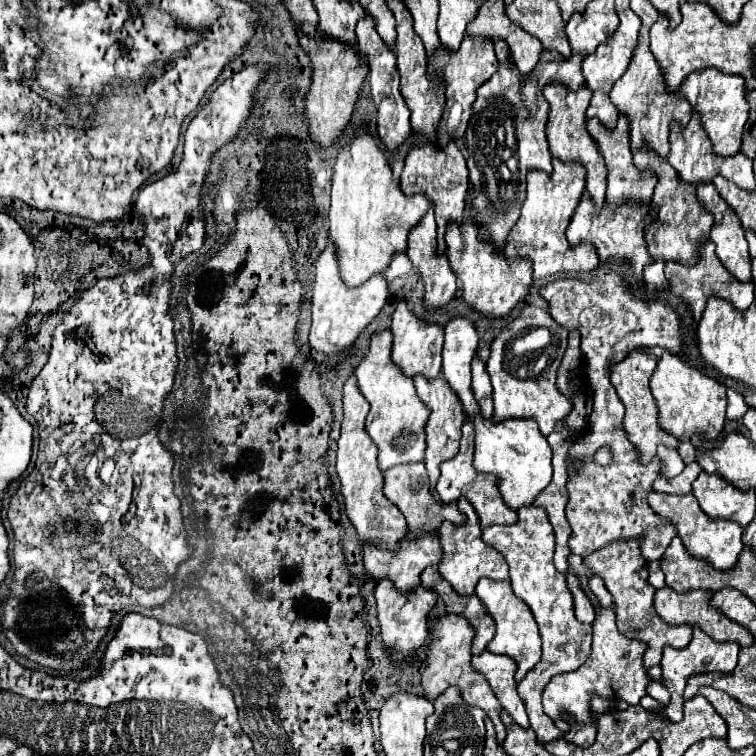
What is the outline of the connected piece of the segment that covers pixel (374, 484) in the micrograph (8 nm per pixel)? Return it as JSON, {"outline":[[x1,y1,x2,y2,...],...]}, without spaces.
{"outline":[[350,374,350,378,344,384,342,400,344,400,344,418,342,418,342,434,338,440,336,470,338,470,340,482,342,482,342,496,344,496,348,518,364,542,374,540,378,546,394,548,396,542,404,536,408,524,406,524,406,518,400,514,398,506,394,502,390,502,382,492,384,478,382,478,382,472,380,472,378,460,376,460,378,448,372,442,372,438,368,438,366,428,364,428,366,416,370,412,370,404,362,396,354,374]]}

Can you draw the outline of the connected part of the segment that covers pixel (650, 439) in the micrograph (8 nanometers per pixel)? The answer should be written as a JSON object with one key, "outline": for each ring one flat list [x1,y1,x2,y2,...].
{"outline":[[632,352,626,360,618,362,610,370,610,380,620,396,620,400,626,406,626,416,624,416,624,430,628,432,628,440,640,450,640,460,648,462,656,454,656,446,664,444,670,448,678,446,676,436,664,432,658,422,658,408,654,402,654,396,650,392,650,376,658,366,658,356,648,354,648,352]]}

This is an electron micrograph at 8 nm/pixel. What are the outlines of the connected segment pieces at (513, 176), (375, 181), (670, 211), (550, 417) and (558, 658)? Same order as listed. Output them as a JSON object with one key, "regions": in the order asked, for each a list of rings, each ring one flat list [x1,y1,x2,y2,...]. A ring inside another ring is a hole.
{"regions":[[[496,40,494,46,498,56,498,70,476,90,476,102,472,104,472,118,464,138,480,234,482,238,490,238,500,252,508,232,520,216,520,202,524,202,528,170,552,170,552,154,548,150,546,138,550,108,542,94,542,86,554,80,564,58,544,50,536,64,536,72,532,70,532,74,524,76,518,74,508,44,504,40]],[[366,122,358,126,352,140,340,150,332,176,332,206,330,206,330,240,336,242,338,260,344,284,360,286,370,276,384,272,392,260,392,252,406,250,408,230,420,222,430,208,426,194,406,196,392,176,388,158,370,136]],[[642,148,642,150,634,152,634,164,638,168,648,168,654,174,658,174,658,184,656,184,652,202,660,208,660,216,656,216,654,220,650,220,646,224,646,244,648,244,648,254,650,254,652,262,644,268,644,280,648,286,646,294,654,294,654,292,666,288,666,278,664,278,666,260,676,260,676,262,684,262,684,264,696,262,696,252,708,238,708,230,712,228,714,218,712,218,712,212,708,212,702,206,702,202,698,200,696,186,682,182,678,178,676,170,672,170,672,166,668,166,668,162,664,158,656,156,648,148]],[[526,304,520,314,506,324,506,328,500,330,496,340,492,342,492,354,488,358,488,374,492,378,494,386,494,418,506,420,506,418,532,418,538,422,540,432,546,436,552,432,552,426,566,418,572,412,572,402,556,390,556,374,562,364,564,352,568,346,568,330,560,326,544,308],[532,326,544,326,550,330,552,340,546,348,524,354,524,356,514,356,510,352,510,342,526,328]],[[524,506,520,508,518,522,512,526,488,526,482,530,482,538,486,544,494,546,508,562,510,566,510,580,512,580,512,590,514,594,524,600,538,626,540,626,540,636,542,636,542,658,540,664,536,664,520,682,518,682,518,696,522,698,530,726,534,728,538,742,546,744,550,740,556,740,562,736,562,732,554,726,554,722,544,714,542,710,542,690,550,682,550,678,556,674,562,674,566,670,576,670,580,664,590,654,590,644,592,644,592,626,582,624,574,616,574,606,572,606,572,594,566,586,566,576,560,574,554,564,552,564,552,554,554,554,554,530,552,524,548,522,546,510,540,506]]]}

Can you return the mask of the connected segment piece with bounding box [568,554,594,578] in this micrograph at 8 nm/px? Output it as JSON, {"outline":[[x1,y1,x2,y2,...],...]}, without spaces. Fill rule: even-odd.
{"outline":[[570,554,570,558,568,558,568,564,570,564,570,568,572,568,572,572,574,574,578,574,578,576,594,576,594,572,584,564,584,556,576,556,576,554]]}

